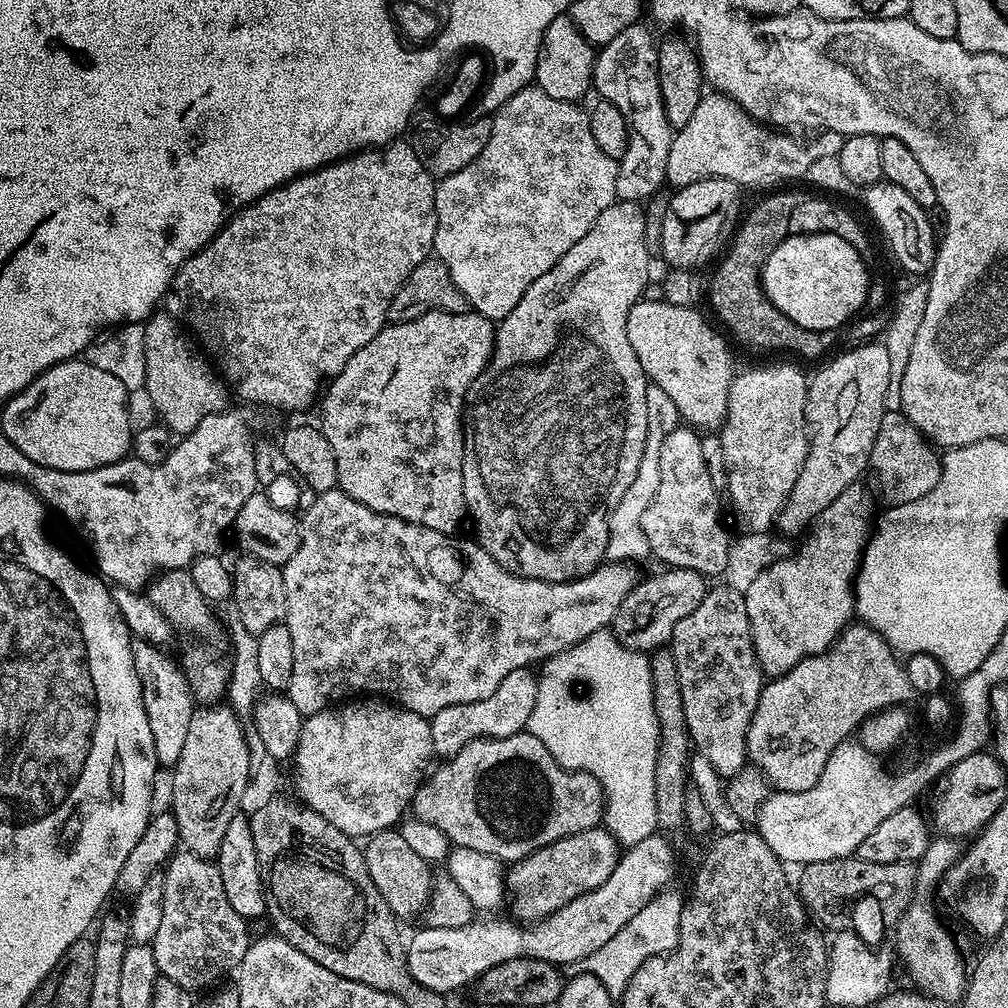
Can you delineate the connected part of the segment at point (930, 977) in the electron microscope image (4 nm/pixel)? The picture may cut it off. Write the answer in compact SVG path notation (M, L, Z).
M936 838L929 843L925 854L918 861L916 870L916 896L913 899L900 921L894 925L896 932L895 951L898 953L898 960L904 963L906 971L912 975L912 980L917 989L923 995L932 997L933 1000L943 1002L956 1002L964 995L964 990L968 982L969 973L964 972L964 956L960 953L960 948L956 945L954 937L948 933L948 928L932 913L932 908L926 901L920 900L928 891L935 889L944 875L948 872L948 867L960 859L962 848L955 839Z

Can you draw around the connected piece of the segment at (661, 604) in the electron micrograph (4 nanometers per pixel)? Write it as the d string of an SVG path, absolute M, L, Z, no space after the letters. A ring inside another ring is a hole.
M665 567L660 571L664 572L649 580L641 579L632 587L630 594L622 598L622 606L618 606L610 625L618 642L635 652L651 654L663 649L671 641L674 626L678 626L686 614L695 610L710 587L706 577L694 570Z

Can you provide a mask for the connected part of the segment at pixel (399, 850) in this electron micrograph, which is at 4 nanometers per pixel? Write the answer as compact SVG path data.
M385 830L367 837L363 845L366 870L370 874L370 882L378 886L378 894L386 898L386 906L396 915L397 921L405 922L411 916L419 917L428 904L432 893L434 872L431 872L429 861L418 858L414 849L402 838L399 830Z

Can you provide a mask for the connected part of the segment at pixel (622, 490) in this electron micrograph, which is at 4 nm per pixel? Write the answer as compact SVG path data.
M617 199L586 230L586 234L526 294L522 294L522 302L506 314L504 320L495 325L496 347L492 349L492 357L478 374L478 378L470 386L466 397L466 415L462 420L464 429L464 465L462 466L462 482L464 483L464 506L467 519L472 520L472 528L476 531L475 543L494 558L508 572L515 576L525 576L531 580L546 582L566 582L588 576L601 564L608 555L608 513L626 494L626 486L634 482L634 474L638 474L638 466L642 462L642 454L649 447L650 429L646 418L646 390L649 379L644 375L642 366L634 354L634 346L630 346L630 338L626 338L626 318L630 314L630 306L644 295L644 288L649 284L648 261L650 255L647 248L645 209L635 200Z

